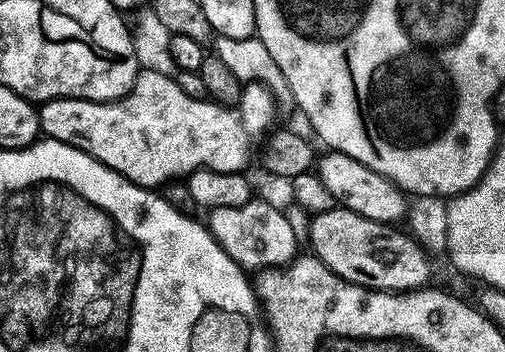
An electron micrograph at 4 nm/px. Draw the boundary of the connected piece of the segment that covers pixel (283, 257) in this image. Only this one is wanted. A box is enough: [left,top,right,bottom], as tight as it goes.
[206,197,298,267]

